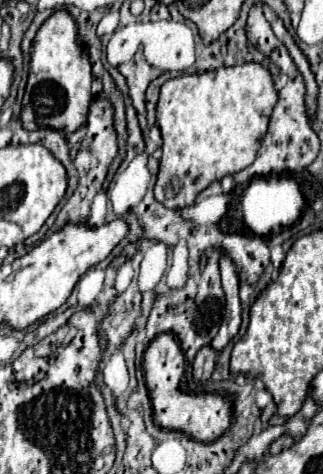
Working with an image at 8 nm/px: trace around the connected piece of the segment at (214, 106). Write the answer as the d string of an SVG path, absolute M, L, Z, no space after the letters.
M240 64L208 70L202 74L176 76L162 84L156 104L156 124L162 134L162 158L154 196L166 208L184 208L194 204L196 196L212 182L236 174L250 166L260 148L260 136L266 134L270 112L278 100L270 72L260 64Z

